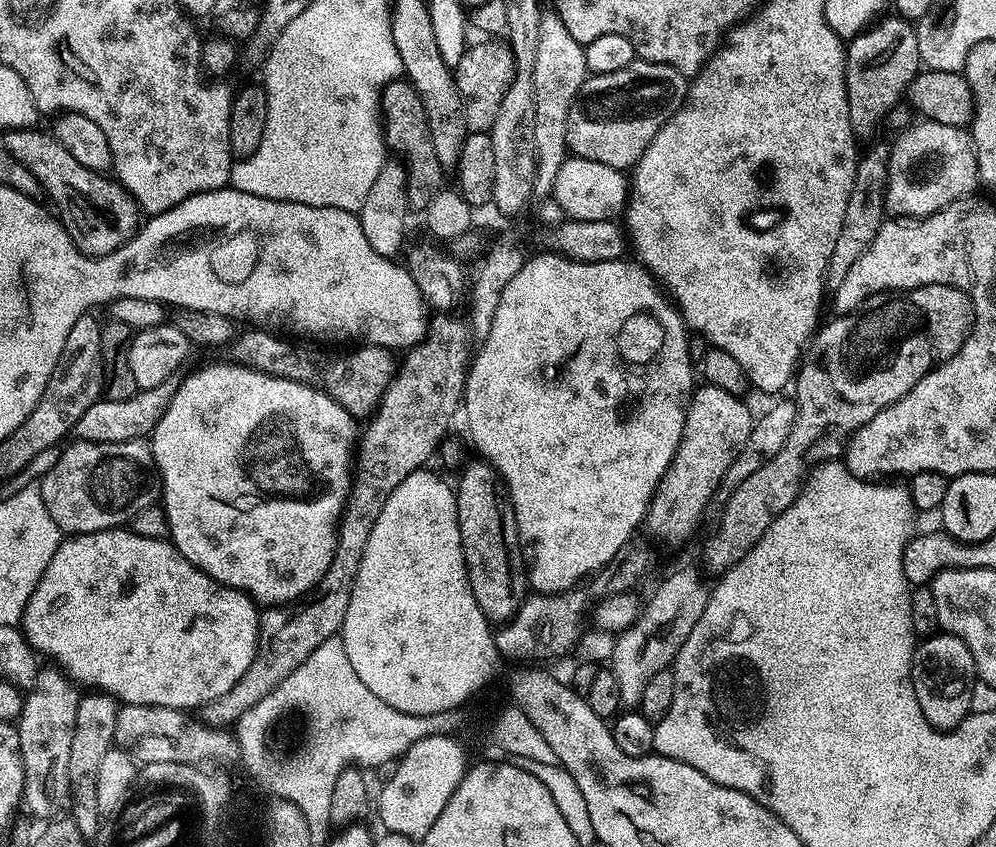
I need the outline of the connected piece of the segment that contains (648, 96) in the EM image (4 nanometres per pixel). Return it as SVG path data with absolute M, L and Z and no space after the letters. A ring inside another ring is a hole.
M639 58L614 74L589 75L570 106L566 130L569 153L602 162L602 166L635 169L654 134L684 105L689 87L689 77L676 68Z

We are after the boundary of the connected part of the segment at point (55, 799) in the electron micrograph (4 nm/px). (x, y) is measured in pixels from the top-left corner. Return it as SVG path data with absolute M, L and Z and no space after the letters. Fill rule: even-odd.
M41 667L36 673L36 680L32 687L27 689L22 714L15 725L16 733L20 739L20 753L24 767L24 799L23 807L29 808L40 822L47 822L59 817L60 812L69 807L70 801L70 742L74 738L74 722L78 718L78 702L81 693L76 692L77 685L73 683L67 672L59 667Z

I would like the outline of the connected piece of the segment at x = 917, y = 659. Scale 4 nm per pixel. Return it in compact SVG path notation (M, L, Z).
M946 631L925 635L921 640L924 641L920 645L917 643L910 652L910 675L919 715L923 716L935 728L941 730L956 728L974 708L972 705L972 683L975 685L978 680L974 658L970 654L970 650L966 650L966 642L962 642L962 638L951 636Z

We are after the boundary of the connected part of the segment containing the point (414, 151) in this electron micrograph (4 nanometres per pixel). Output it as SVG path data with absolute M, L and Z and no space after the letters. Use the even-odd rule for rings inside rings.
M407 79L391 80L380 92L380 118L384 129L384 142L389 153L397 152L401 156L402 167L406 176L406 198L409 209L413 213L420 214L426 206L430 206L430 198L438 194L445 187L445 165L438 162L438 154L434 154L434 142L430 142L430 130L426 122L426 110L422 106L422 98L413 90Z

